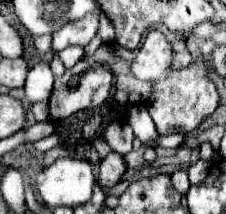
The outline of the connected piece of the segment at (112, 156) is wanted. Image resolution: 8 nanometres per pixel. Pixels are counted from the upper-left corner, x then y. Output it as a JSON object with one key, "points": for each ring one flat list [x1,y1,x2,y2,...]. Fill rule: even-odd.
{"points":[[116,151,108,153,108,155,100,161,100,165,98,165,100,187,102,187,104,191,110,189,110,187,114,187,114,185,122,179,124,171,126,171,126,161,124,161,124,157,118,155]]}

